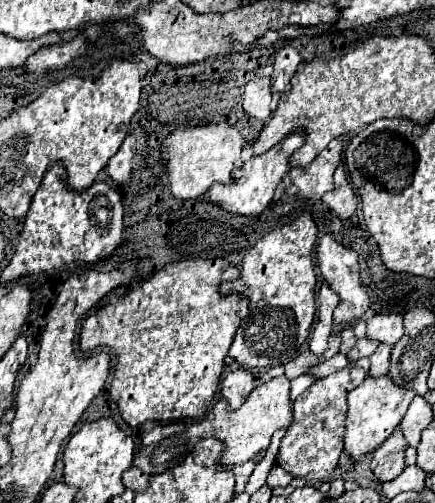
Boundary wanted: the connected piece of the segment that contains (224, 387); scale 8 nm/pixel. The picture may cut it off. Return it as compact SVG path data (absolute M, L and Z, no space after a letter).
M247 369L229 371L221 383L221 395L231 411L239 409L253 389L255 389L255 377Z

